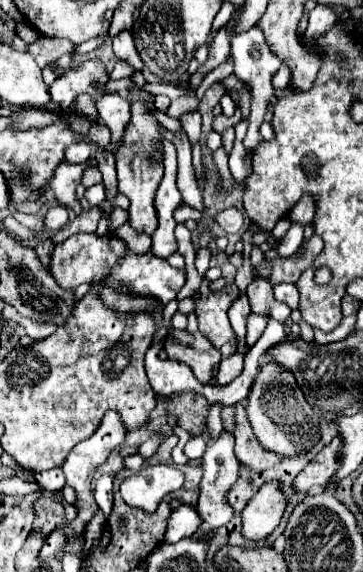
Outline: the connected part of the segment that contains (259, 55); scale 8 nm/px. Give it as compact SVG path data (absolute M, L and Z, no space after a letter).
M251 27L249 31L245 33L239 33L239 35L233 35L231 39L231 59L235 63L235 75L245 81L249 85L249 93L251 93L251 115L249 115L249 131L243 139L243 145L247 149L257 149L257 145L261 145L261 133L259 133L259 127L263 123L263 117L267 113L267 107L273 105L277 101L275 97L275 89L271 85L271 79L273 75L279 71L281 67L281 61L269 51L265 39L263 39L263 33L259 27Z

